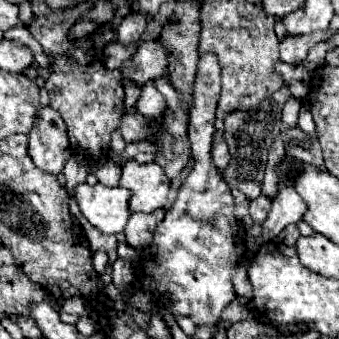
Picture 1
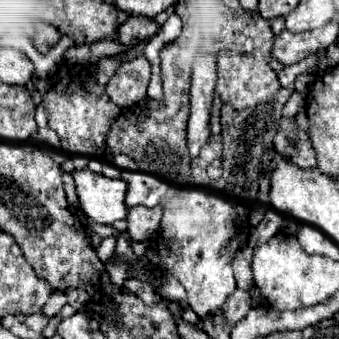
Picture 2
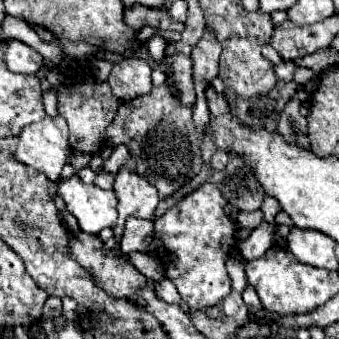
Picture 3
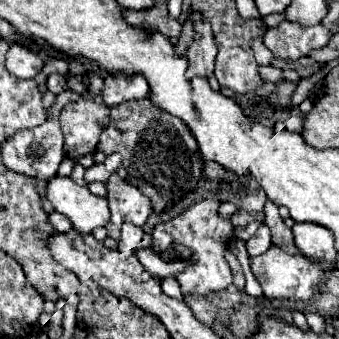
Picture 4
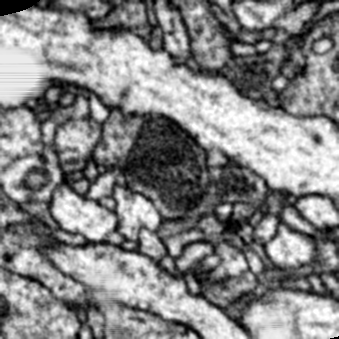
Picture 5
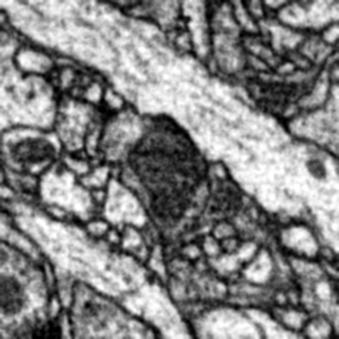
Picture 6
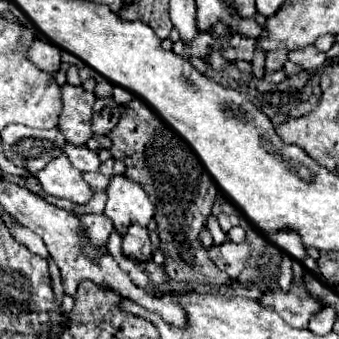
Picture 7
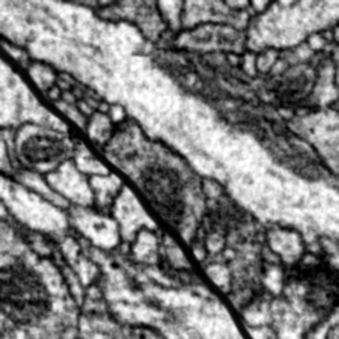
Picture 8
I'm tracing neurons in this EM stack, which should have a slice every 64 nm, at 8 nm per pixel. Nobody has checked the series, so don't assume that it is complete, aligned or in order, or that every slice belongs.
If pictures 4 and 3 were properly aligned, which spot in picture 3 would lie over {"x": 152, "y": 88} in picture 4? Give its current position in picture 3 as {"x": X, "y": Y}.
{"x": 156, "y": 84}

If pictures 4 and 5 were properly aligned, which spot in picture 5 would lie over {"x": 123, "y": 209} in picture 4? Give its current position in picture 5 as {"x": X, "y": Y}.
{"x": 136, "y": 213}

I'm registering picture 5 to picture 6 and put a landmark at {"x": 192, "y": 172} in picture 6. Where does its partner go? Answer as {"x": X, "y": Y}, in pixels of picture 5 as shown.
{"x": 192, "y": 167}

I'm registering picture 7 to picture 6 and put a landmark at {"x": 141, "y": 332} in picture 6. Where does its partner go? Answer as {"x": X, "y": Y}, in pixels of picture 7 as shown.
{"x": 147, "y": 325}

